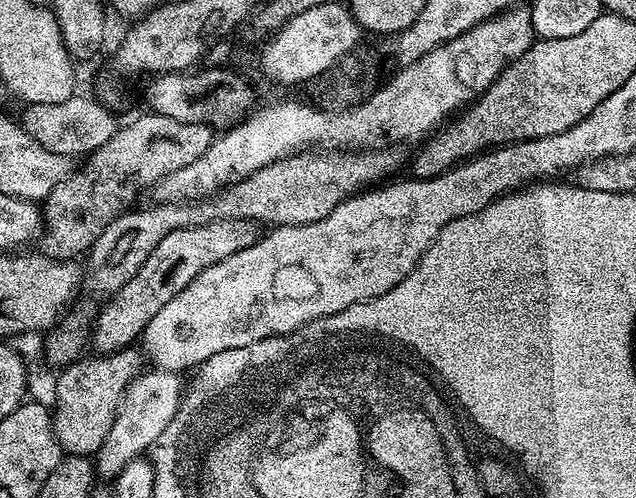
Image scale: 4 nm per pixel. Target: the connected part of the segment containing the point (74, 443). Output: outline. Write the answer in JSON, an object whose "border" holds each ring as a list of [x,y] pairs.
{"border":[[[135,346],[123,347],[121,351],[115,351],[113,355],[101,355],[99,353],[90,355],[81,357],[74,363],[69,363],[57,374],[60,376],[56,379],[56,407],[51,408],[52,428],[54,429],[54,437],[60,443],[61,452],[67,453],[69,456],[92,457],[96,455],[100,446],[106,441],[110,427],[114,425],[115,415],[118,413],[124,390],[128,387],[128,383],[140,375],[142,371],[142,367],[140,367],[142,355]]]}

